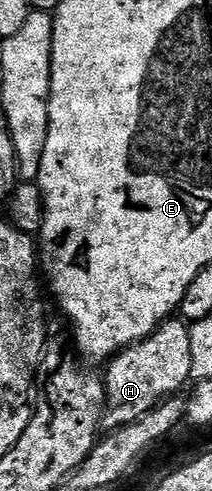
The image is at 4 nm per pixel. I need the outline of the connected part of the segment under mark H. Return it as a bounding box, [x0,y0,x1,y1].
[103,316,193,431]

